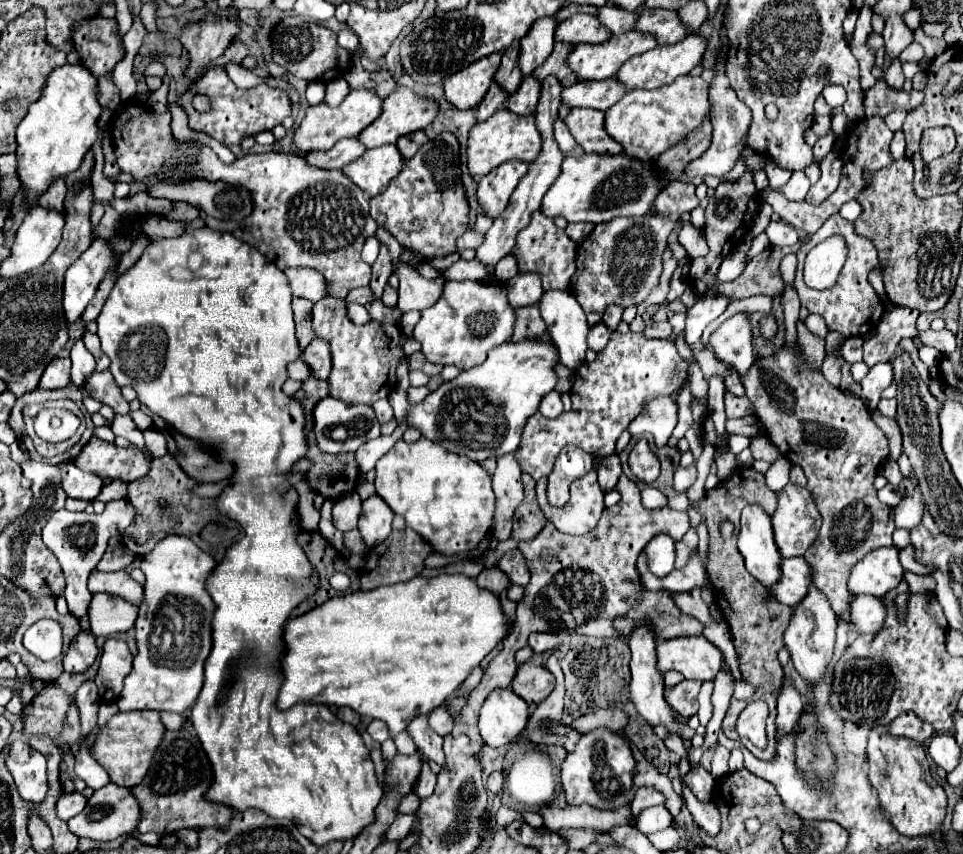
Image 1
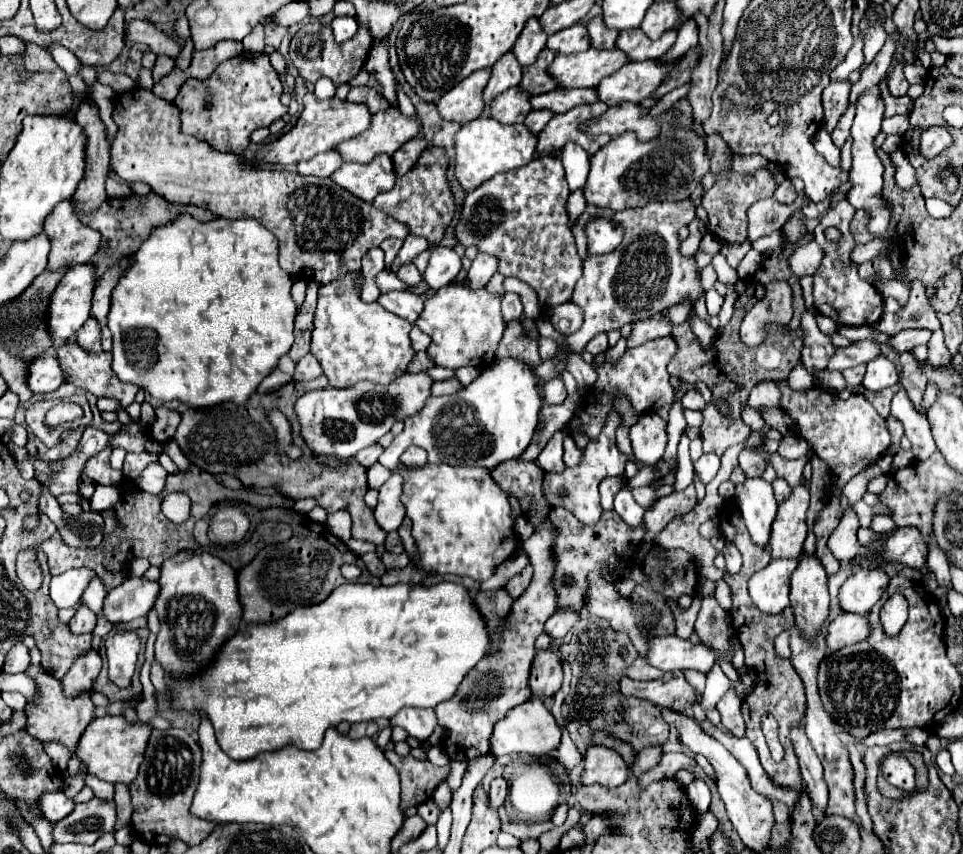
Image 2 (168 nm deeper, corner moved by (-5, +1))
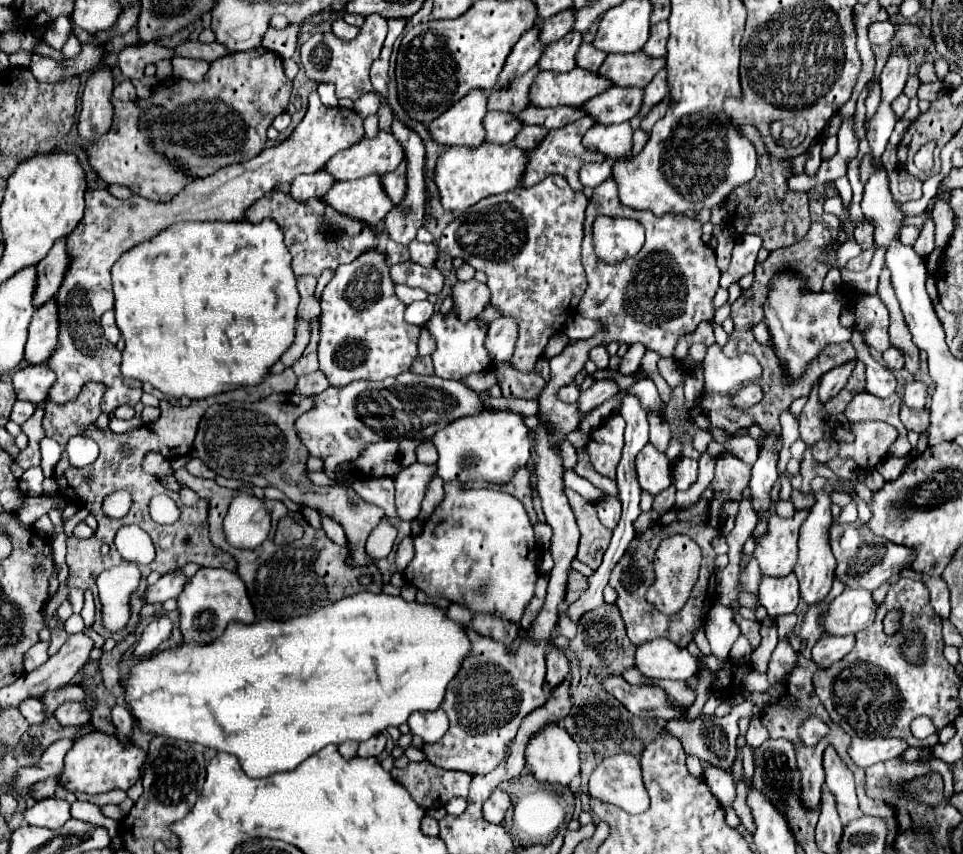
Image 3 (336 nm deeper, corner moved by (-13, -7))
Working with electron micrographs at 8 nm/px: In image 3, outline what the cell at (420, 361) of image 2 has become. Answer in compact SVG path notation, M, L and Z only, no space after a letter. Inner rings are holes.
M417 356L417 360L413 362L411 372L415 372L415 374L433 374L431 358L429 356Z

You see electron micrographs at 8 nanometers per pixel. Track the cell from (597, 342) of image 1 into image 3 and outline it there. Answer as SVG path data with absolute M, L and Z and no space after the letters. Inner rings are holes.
M597 346L597 348L593 348L593 350L591 350L589 358L597 364L597 368L599 368L599 370L603 370L603 368L607 368L609 352L607 352L607 348L605 348L605 346Z

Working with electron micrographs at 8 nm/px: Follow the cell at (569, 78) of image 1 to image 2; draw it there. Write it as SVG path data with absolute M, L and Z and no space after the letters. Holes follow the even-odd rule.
M543 48L535 64L531 64L529 68L523 68L523 78L521 78L519 88L527 92L529 96L543 94L557 88L557 82L547 74L547 66L553 62L553 58L555 58L555 52L549 48Z

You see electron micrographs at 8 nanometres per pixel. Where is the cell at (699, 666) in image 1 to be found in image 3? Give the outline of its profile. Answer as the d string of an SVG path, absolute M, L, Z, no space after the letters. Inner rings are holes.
M655 638L637 648L635 666L647 678L689 680L699 672L699 660L687 648L675 646L667 638Z

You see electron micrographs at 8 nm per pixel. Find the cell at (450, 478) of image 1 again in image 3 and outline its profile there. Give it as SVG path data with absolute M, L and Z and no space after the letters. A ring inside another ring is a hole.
M453 480L445 484L445 496L425 522L423 532L415 538L415 558L405 568L405 580L423 590L427 596L449 598L459 604L467 604L471 614L489 612L519 624L523 608L533 598L537 580L539 548L533 538L533 528L521 500L511 494L491 488L463 488L463 482Z

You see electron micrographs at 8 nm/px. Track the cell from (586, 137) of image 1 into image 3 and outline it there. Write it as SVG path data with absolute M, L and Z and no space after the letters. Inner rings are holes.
M585 116L573 124L567 124L559 130L551 130L545 140L535 148L535 150L529 150L529 168L525 170L525 180L521 182L521 186L533 186L537 182L541 182L545 176L551 176L551 174L561 174L565 176L565 180L569 182L569 186L573 190L581 190L581 184L577 180L577 168L581 168L581 164L585 162L603 162L605 156L601 152L595 152L595 150L587 150L583 144L581 144L581 138L583 134L595 126L593 122L593 116Z

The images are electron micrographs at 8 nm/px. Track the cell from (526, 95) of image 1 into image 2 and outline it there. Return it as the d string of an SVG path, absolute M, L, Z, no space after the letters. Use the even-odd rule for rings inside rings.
M509 88L509 92L499 94L493 104L489 104L489 116L501 124L519 124L531 110L529 94L517 88Z

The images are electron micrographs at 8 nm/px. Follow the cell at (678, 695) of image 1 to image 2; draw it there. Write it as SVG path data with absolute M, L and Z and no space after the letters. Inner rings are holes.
M667 672L659 680L637 682L627 676L619 680L619 690L623 696L635 696L641 700L649 700L655 706L667 706L671 710L687 710L693 700L695 692L683 678L683 672Z

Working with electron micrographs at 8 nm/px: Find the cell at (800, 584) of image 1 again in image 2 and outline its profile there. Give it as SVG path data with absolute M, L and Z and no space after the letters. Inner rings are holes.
M771 560L749 580L749 594L757 608L777 614L789 606L789 576L797 568L797 560Z

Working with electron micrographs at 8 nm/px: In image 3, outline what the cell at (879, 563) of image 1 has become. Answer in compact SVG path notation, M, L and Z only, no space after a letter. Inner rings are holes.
M847 588L831 602L829 612L821 618L821 622L827 634L857 634L873 624L877 608L879 606L873 602L869 590Z

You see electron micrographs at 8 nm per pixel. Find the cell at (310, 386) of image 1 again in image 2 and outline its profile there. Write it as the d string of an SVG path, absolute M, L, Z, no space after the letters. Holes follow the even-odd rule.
M325 376L311 382L289 382L283 388L277 388L267 394L255 392L243 406L215 404L213 408L185 408L183 404L177 402L177 410L181 412L181 424L177 428L175 440L185 452L185 456L201 470L213 474L237 476L243 484L253 488L275 486L279 494L291 500L313 498L327 512L347 510L353 518L352 538L381 544L387 534L377 524L377 520L373 520L373 510L369 510L363 502L363 496L367 492L367 476L361 464L349 462L333 470L333 468L321 468L317 460L305 460L305 456L301 456L299 460L289 460L285 454L277 452L275 432L267 420L269 412L275 408L281 410L287 416L287 420L293 424L293 428L297 428L297 418L293 412L297 394L323 388L325 384L327 384Z

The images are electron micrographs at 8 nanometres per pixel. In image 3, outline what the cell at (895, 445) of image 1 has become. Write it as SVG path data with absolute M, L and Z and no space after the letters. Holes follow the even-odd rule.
M905 404L901 406L901 422L907 430L913 430L917 434L923 434L929 428L929 410L911 410Z

